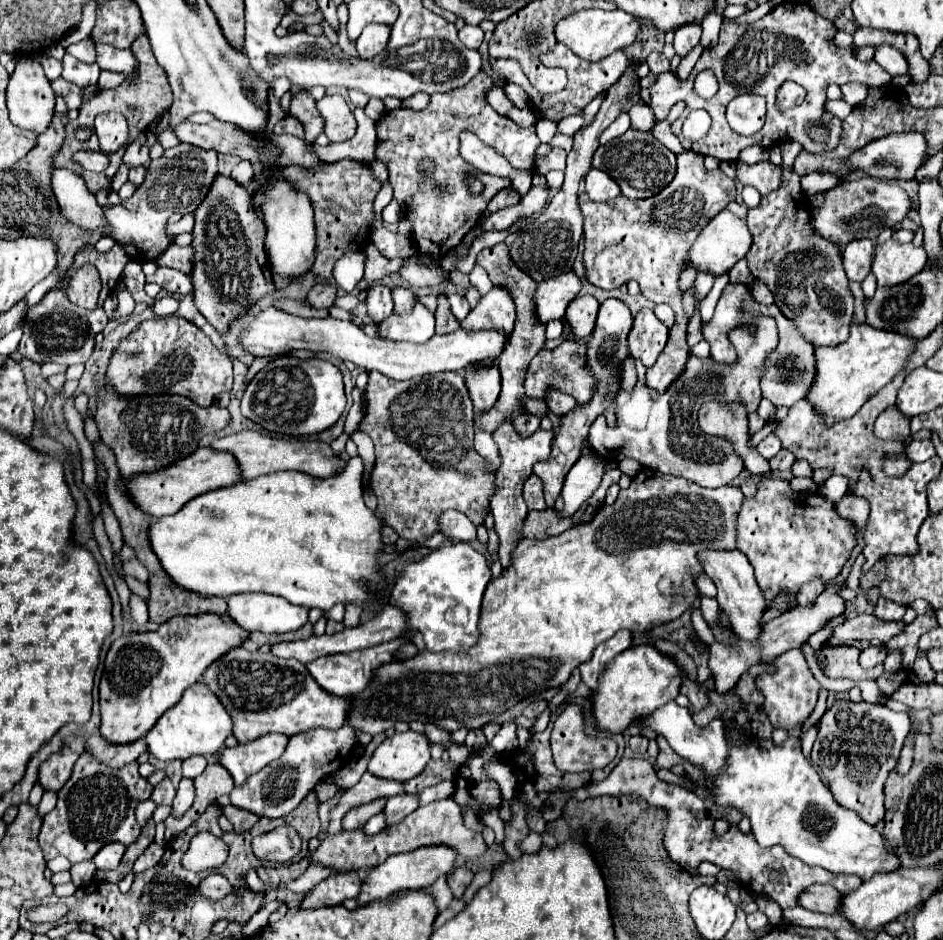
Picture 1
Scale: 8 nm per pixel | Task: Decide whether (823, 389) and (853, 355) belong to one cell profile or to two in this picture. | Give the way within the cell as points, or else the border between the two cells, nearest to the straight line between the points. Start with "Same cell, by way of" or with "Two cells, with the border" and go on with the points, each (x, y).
Same cell, by way of (836, 368)

